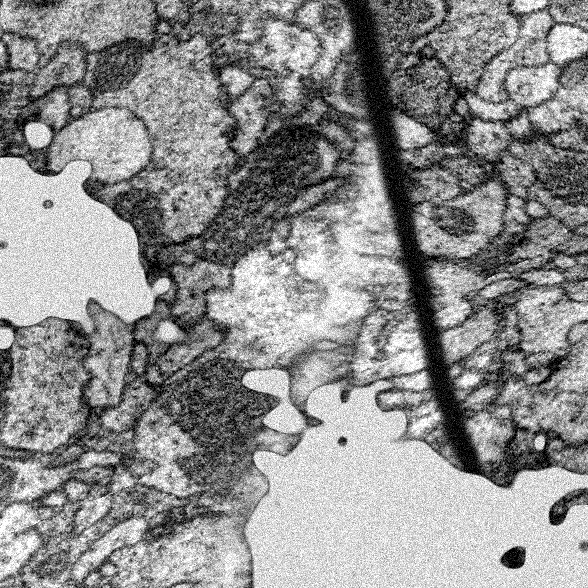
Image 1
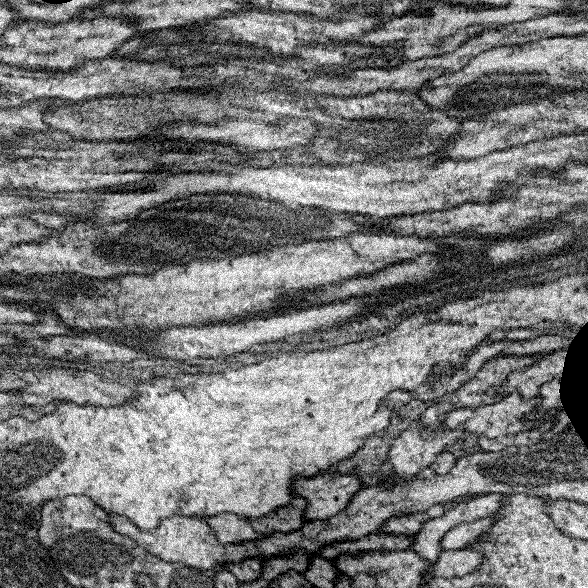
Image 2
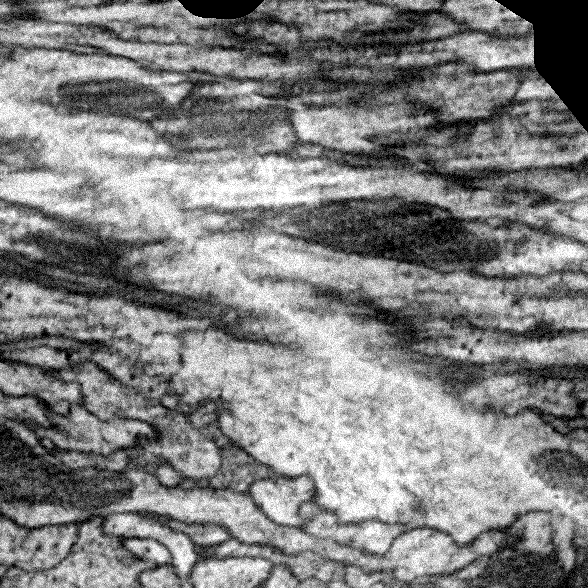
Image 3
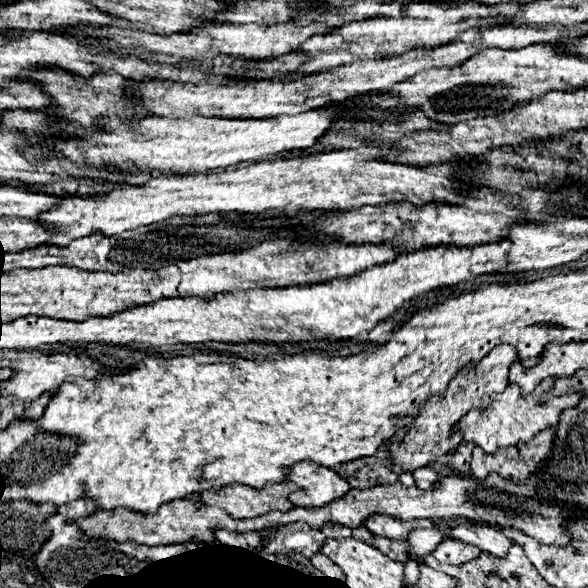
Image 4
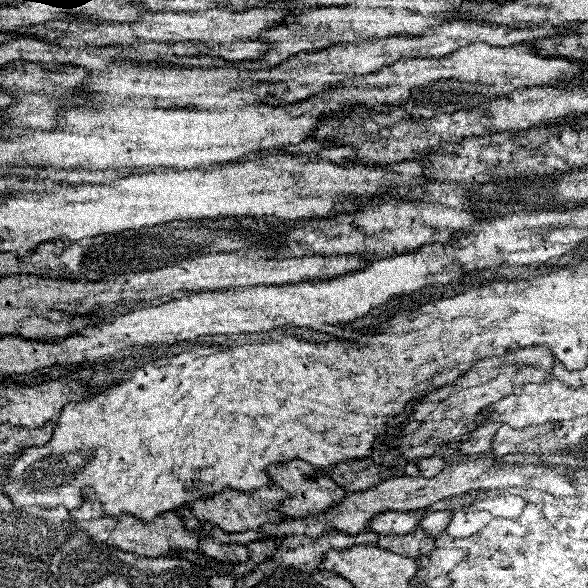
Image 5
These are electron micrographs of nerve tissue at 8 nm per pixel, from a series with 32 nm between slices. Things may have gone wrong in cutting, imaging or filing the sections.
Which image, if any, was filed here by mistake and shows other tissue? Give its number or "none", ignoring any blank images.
1

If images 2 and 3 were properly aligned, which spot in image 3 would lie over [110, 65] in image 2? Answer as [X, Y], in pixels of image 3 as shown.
[455, 38]

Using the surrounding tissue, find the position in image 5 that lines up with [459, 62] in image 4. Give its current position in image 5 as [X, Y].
[446, 54]

